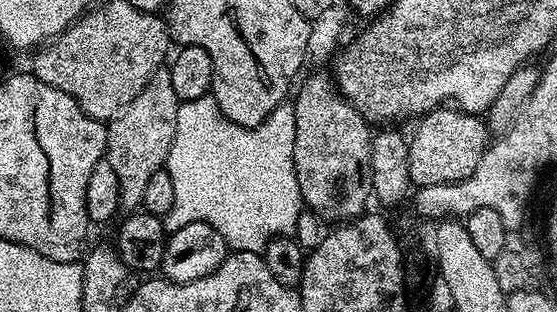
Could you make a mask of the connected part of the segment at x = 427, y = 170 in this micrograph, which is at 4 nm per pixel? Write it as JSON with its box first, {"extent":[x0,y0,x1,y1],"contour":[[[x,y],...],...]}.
{"extent":[408,107,490,186],"contour":[[[441,107],[425,113],[417,125],[416,134],[408,141],[413,186],[449,185],[474,175],[478,159],[490,144],[487,124],[477,114],[465,113],[459,107]]]}

